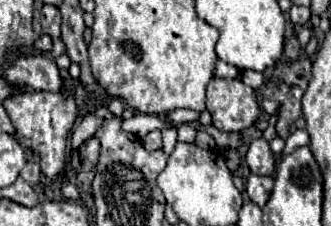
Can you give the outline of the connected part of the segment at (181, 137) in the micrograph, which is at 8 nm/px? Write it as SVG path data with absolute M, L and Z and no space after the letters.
M189 123L177 127L177 141L185 141L185 143L193 143L195 141L195 135L197 135L197 129Z

